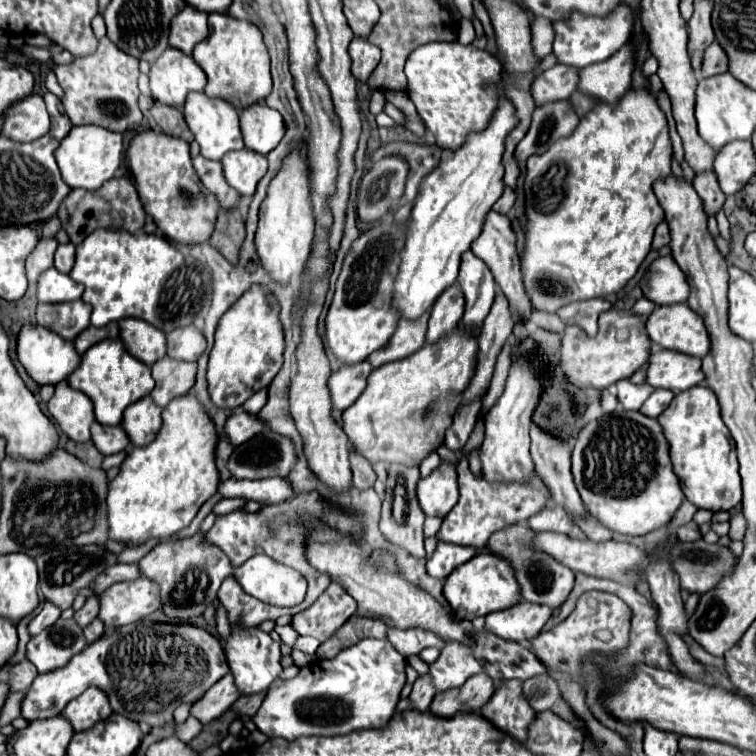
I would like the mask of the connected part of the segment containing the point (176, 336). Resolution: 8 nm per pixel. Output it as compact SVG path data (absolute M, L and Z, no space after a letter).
M177 328L167 334L167 356L173 360L197 362L205 350L205 336L195 328Z

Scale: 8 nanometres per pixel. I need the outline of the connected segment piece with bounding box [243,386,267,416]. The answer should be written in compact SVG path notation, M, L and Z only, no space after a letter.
M267 386L261 388L261 390L257 390L257 392L243 404L243 408L245 408L251 416L255 416L265 404L267 404Z

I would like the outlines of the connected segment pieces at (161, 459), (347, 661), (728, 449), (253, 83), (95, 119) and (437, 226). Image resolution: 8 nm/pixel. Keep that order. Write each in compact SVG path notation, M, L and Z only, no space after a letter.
M183 394L169 402L163 410L163 426L157 438L143 448L131 448L129 456L119 468L119 474L109 482L107 494L107 516L109 516L109 538L121 542L143 544L149 538L167 540L171 534L187 528L203 502L207 502L219 486L219 470L215 466L215 450L217 450L217 430L203 404L195 394Z
M361 640L335 658L303 666L291 680L271 684L261 708L253 716L267 736L295 740L299 736L337 736L361 728L383 728L395 714L405 686L405 658L389 640Z
M693 386L673 398L669 408L657 418L669 442L671 462L681 482L683 494L697 508L711 512L731 510L741 504L741 476L735 458L735 448L725 428L717 396L705 386Z
M209 14L209 36L195 46L193 60L207 74L205 94L229 100L237 110L261 102L271 92L267 46L259 28L247 20L233 20L229 14Z
M107 36L99 40L95 54L75 58L69 66L55 66L53 72L65 92L61 102L71 124L95 124L113 132L123 132L129 126L141 122L143 114L137 106L139 62L137 58L121 52Z
M499 88L499 108L483 132L471 134L467 144L455 150L453 160L439 164L421 182L419 196L411 212L409 234L405 250L401 252L401 266L395 278L393 306L401 310L401 318L415 320L427 312L437 296L457 280L461 254L469 250L473 238L479 236L485 214L503 194L503 164L505 136L517 126L513 104Z

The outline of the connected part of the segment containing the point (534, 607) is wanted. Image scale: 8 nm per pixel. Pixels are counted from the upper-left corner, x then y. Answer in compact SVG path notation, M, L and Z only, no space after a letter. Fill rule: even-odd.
M521 600L505 612L493 612L485 618L485 628L505 640L527 642L541 632L553 610L543 604L529 604Z

